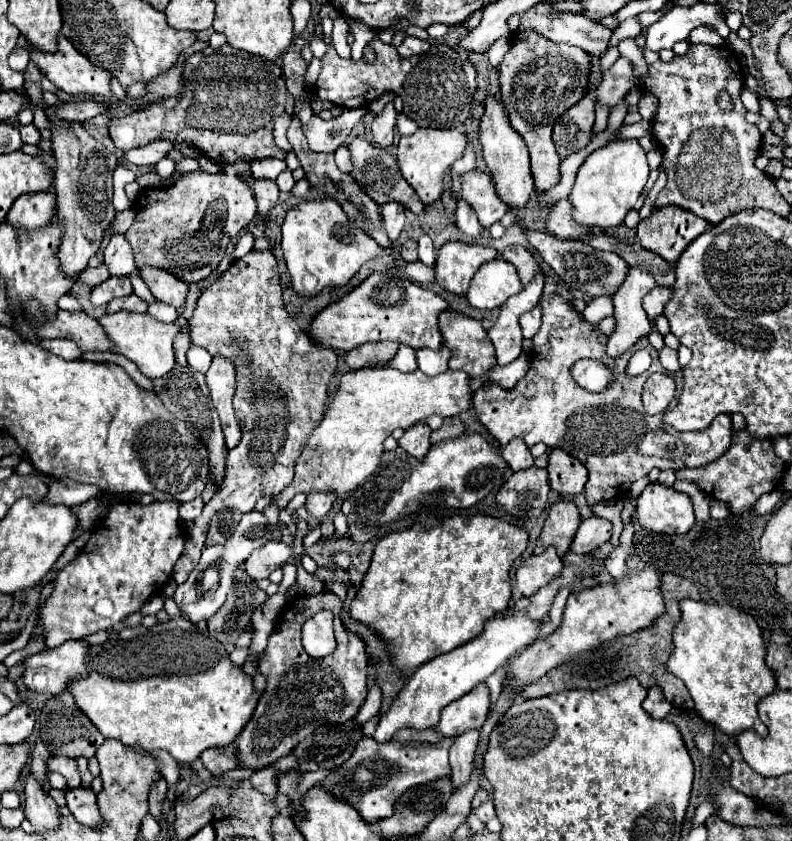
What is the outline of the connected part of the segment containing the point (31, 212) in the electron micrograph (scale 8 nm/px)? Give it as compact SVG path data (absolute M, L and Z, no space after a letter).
M54 189L42 193L26 193L14 201L6 221L10 225L18 225L20 229L40 229L48 225L56 211L56 193Z

